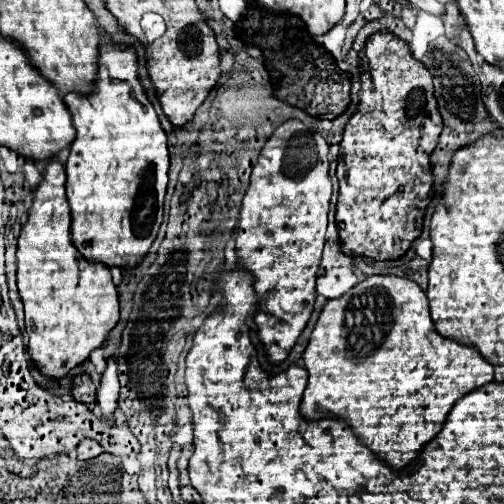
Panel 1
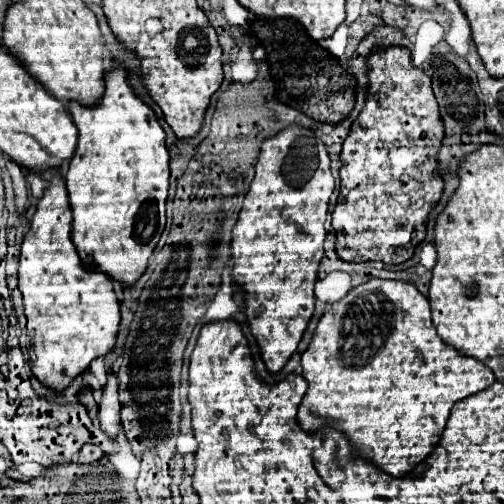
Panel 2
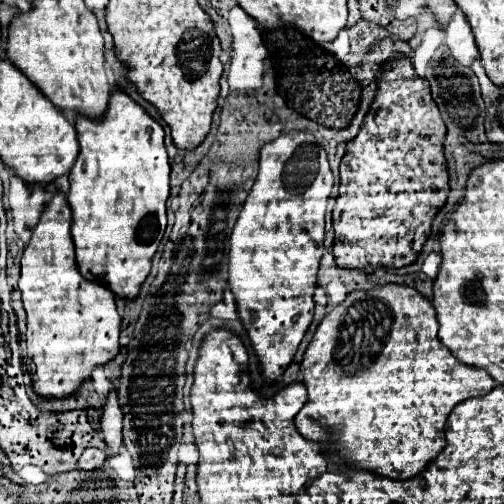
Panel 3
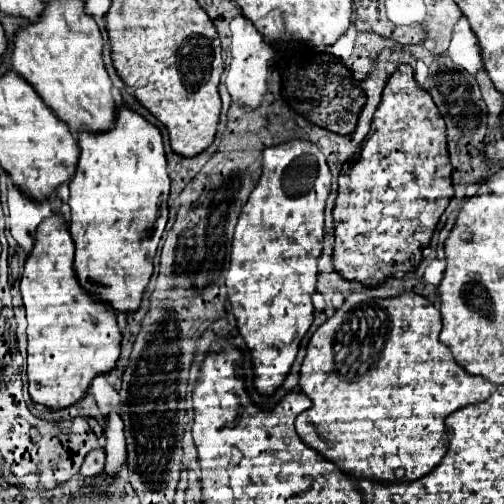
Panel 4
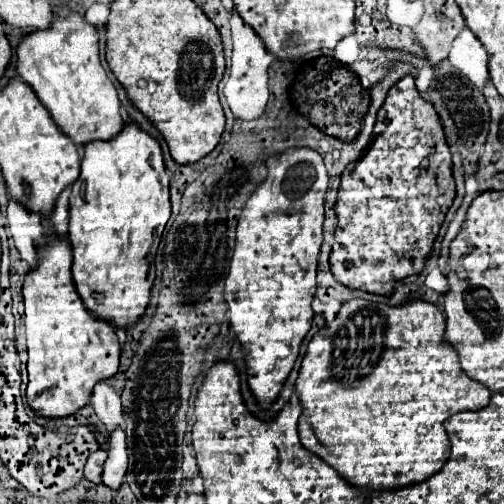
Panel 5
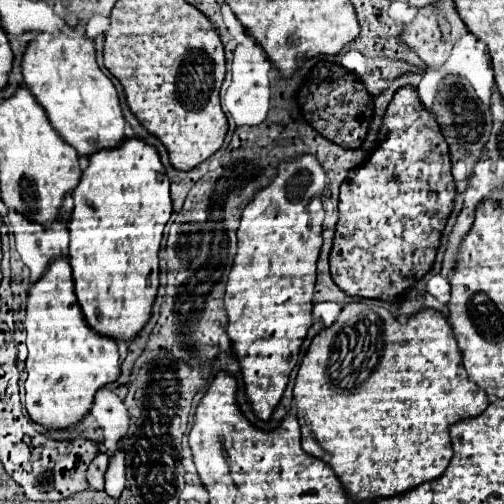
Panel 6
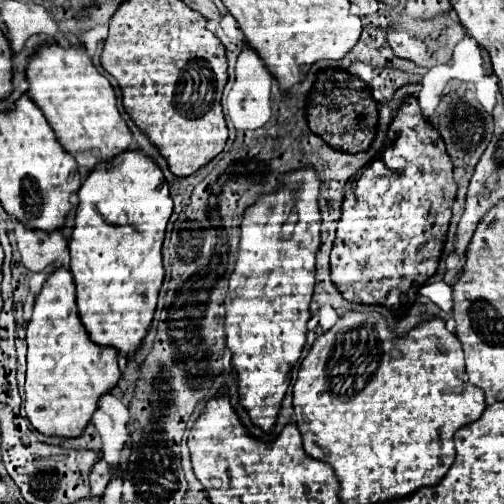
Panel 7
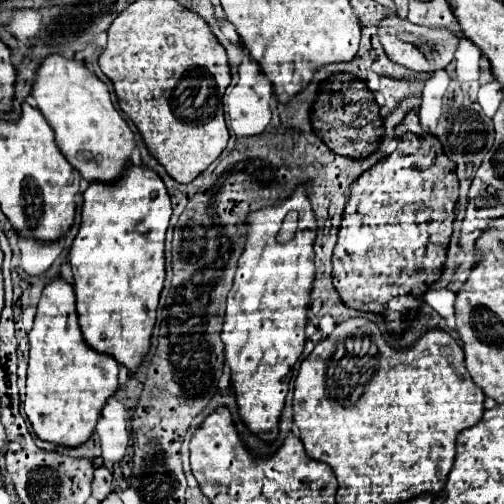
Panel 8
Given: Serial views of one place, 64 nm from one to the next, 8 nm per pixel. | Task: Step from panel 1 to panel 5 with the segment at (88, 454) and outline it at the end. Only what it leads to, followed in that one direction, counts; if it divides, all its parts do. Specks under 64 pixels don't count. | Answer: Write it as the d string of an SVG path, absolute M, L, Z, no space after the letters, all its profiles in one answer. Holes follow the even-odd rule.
M96 450L88 456L88 462L86 462L86 468L84 468L84 476L98 484L100 482L100 472L102 472L102 466L104 466L104 460L106 460L106 450Z

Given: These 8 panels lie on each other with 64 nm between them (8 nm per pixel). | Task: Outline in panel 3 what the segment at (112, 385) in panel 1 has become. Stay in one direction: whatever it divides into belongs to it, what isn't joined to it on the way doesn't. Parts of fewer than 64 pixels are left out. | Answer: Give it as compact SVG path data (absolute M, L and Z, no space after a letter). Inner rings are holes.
M116 388L108 392L108 398L102 406L102 418L100 428L104 432L104 440L110 446L110 454L118 454L118 448L122 444L122 410L118 406Z

